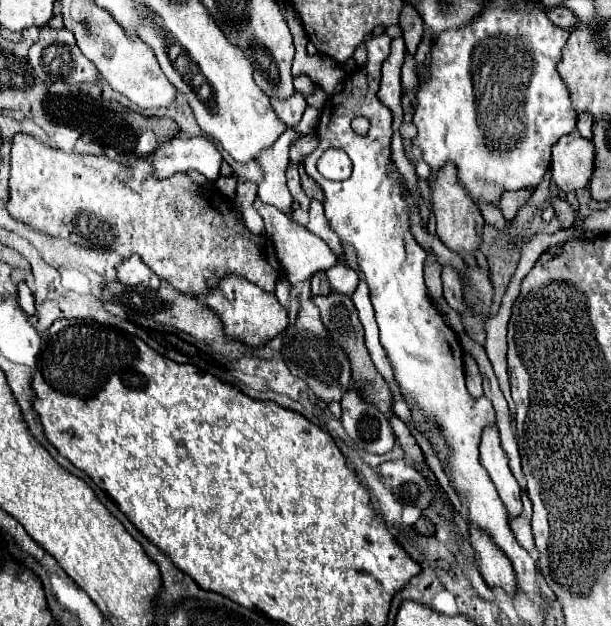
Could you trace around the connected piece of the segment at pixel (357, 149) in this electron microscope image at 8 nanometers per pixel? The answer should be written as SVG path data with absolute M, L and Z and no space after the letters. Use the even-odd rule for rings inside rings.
M381 34L373 40L367 42L367 52L369 52L369 60L367 64L357 70L347 82L341 94L331 96L323 110L321 110L321 118L319 118L319 126L317 126L317 136L319 136L319 148L307 156L305 160L305 172L309 178L313 178L325 192L325 216L331 224L331 228L335 230L335 234L339 236L343 246L353 246L355 250L355 258L357 258L357 266L365 276L365 282L369 286L371 292L371 302L375 308L375 318L381 330L381 346L385 348L387 360L393 368L393 376L395 382L399 384L401 396L405 400L405 404L411 410L419 410L437 430L439 436L445 440L445 448L447 448L447 458L441 462L445 474L451 480L453 490L457 492L461 504L469 510L469 522L477 528L483 530L493 544L511 560L511 566L515 570L515 578L517 578L517 586L521 588L521 592L537 606L545 604L545 596L541 594L541 590L537 588L535 580L537 580L537 562L529 556L527 550L523 550L517 542L515 536L511 534L511 526L507 520L507 512L503 510L503 504L499 502L499 496L495 494L495 486L491 486L491 480L487 478L487 472L483 472L483 466L479 464L479 442L481 442L481 434L483 428L493 426L495 424L495 410L491 406L491 402L487 398L473 398L467 388L465 388L465 374L463 374L463 350L459 344L457 334L445 324L443 316L439 314L439 310L431 304L429 294L427 294L427 286L425 286L425 278L423 278L423 264L425 264L425 250L415 242L415 238L411 236L411 232L407 230L407 206L403 206L403 198L399 198L399 190L395 190L395 186L391 186L391 178L387 178L387 158L391 158L391 122L393 116L389 112L389 108L385 108L379 100L377 100L377 90L379 90L379 80L381 80L381 66L389 56L389 44L391 38L387 34ZM355 116L365 116L371 122L371 128L365 136L355 134L351 128L351 120ZM329 148L341 148L343 152L347 152L347 156L353 162L353 174L349 180L345 182L333 182L323 178L317 172L317 160L321 158L321 154Z

